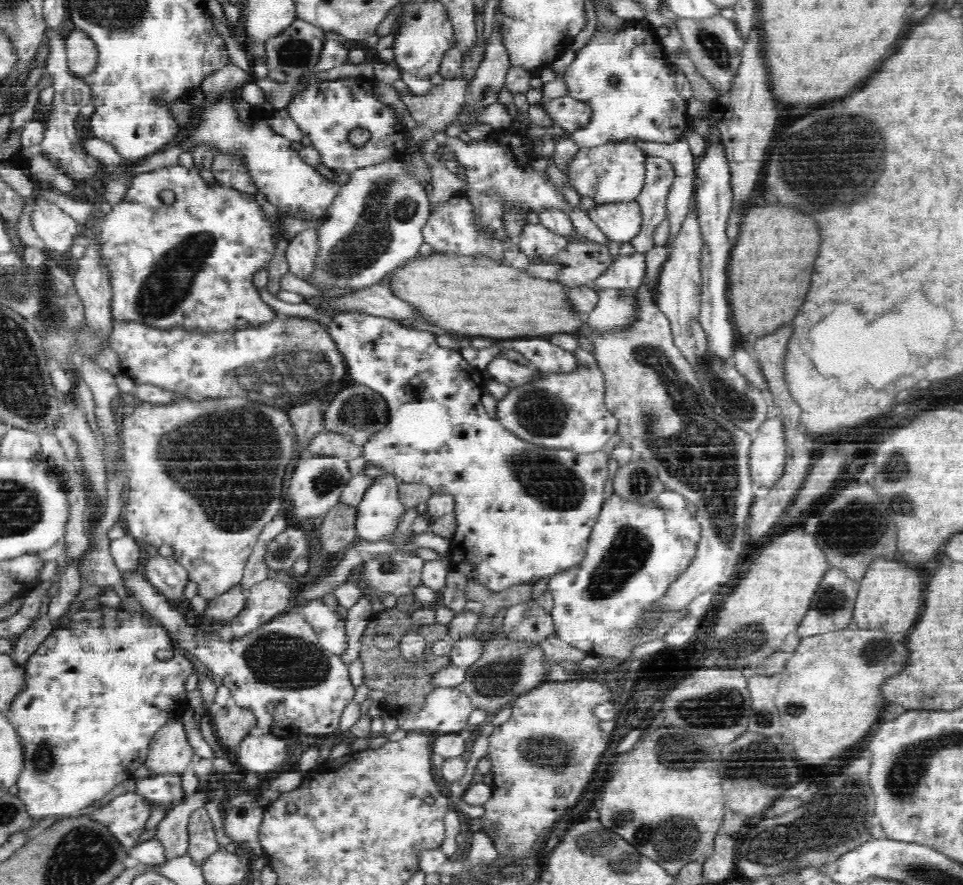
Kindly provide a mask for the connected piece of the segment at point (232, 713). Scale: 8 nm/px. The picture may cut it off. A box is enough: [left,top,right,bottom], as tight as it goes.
[211,704,257,754]

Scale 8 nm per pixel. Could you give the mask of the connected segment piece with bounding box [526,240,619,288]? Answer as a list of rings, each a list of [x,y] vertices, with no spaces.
[[[592,240],[570,244],[570,248],[556,258],[554,264],[530,262],[526,271],[530,275],[546,279],[558,279],[568,288],[579,284],[590,284],[602,276],[618,260],[608,244]]]

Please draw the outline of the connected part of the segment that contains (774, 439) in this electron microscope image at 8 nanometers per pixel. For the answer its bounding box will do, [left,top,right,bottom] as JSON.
[750,418,788,488]

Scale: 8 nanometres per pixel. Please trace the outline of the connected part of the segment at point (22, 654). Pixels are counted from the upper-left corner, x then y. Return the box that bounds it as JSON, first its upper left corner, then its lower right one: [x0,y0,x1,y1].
[12,614,53,665]

